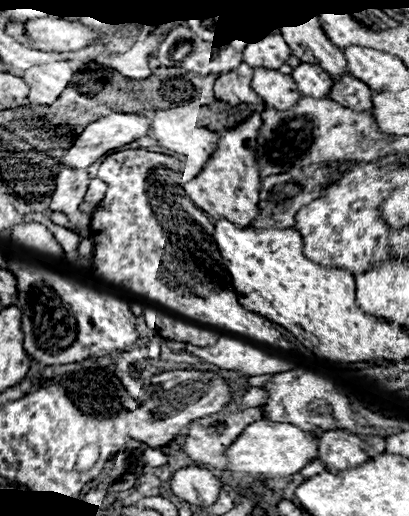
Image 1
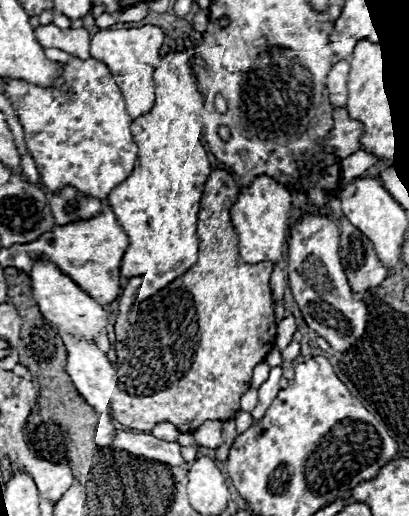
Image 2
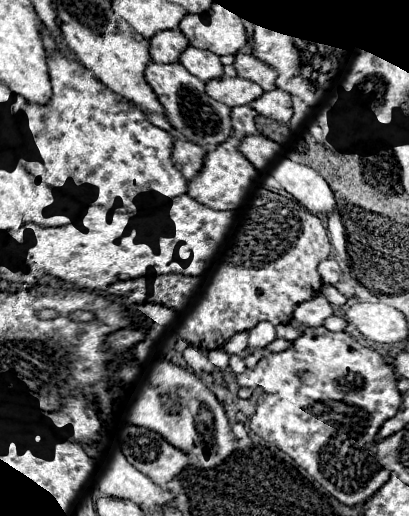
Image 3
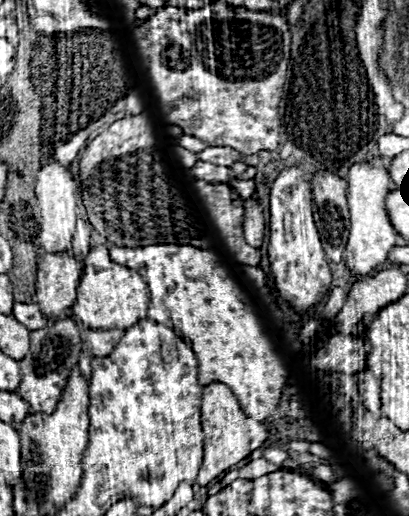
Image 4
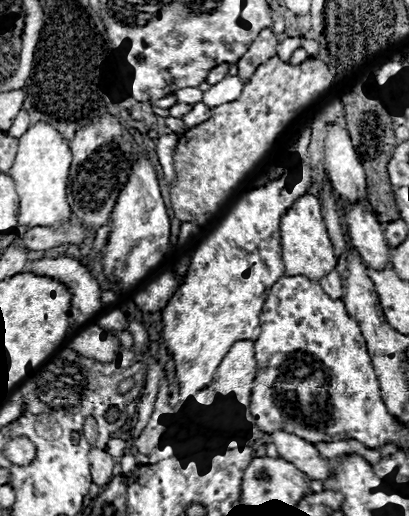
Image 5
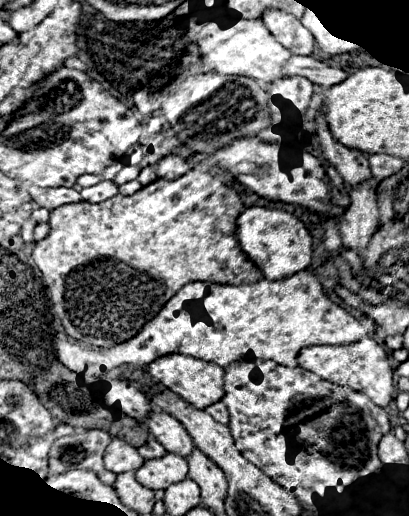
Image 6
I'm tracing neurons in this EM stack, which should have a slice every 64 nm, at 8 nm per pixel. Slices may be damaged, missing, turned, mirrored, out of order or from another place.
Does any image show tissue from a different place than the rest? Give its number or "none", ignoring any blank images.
none

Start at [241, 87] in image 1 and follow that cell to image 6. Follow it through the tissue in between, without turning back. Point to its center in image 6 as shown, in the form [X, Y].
[121, 455]

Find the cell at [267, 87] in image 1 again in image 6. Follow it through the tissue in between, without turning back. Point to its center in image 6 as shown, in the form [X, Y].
[158, 473]

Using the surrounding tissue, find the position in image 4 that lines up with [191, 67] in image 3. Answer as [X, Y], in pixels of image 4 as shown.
[15, 376]

